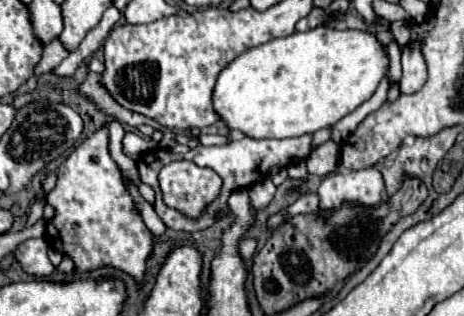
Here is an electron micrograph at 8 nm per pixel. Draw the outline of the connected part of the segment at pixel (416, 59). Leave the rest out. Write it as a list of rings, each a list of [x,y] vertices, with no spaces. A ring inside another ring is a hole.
[[[410,42],[402,48],[402,80],[400,92],[416,92],[426,82],[426,64],[416,42]]]

